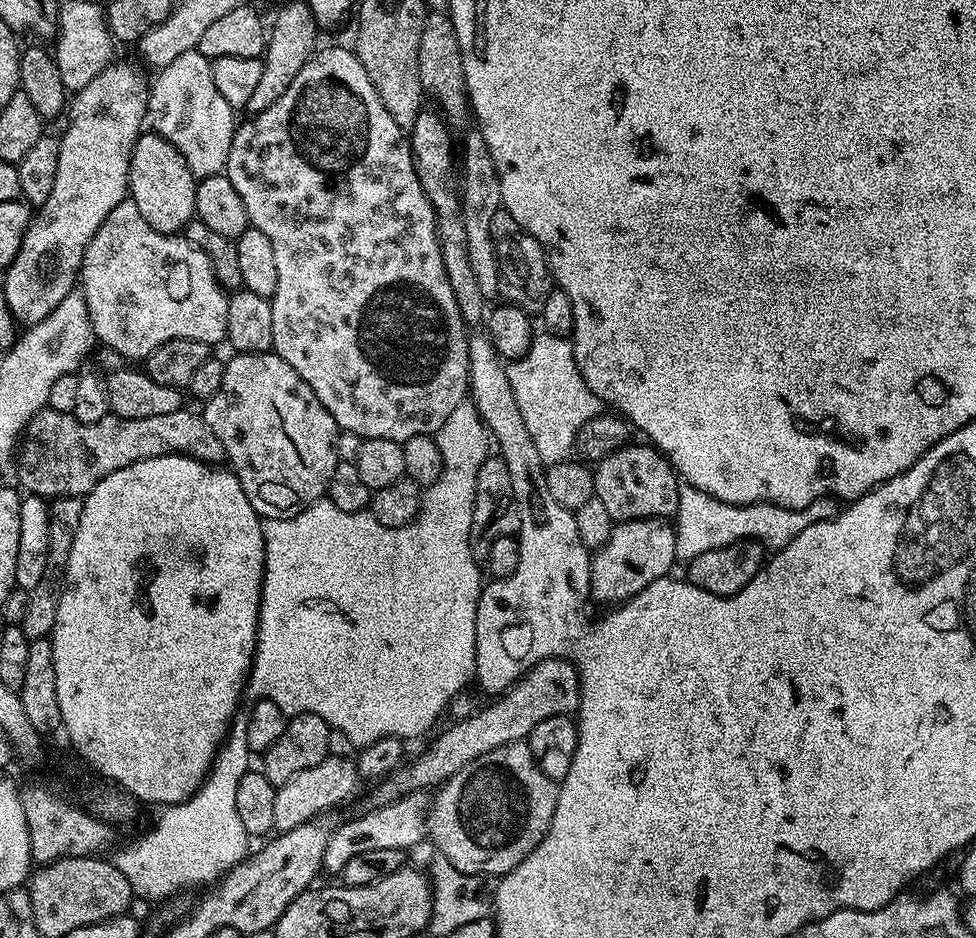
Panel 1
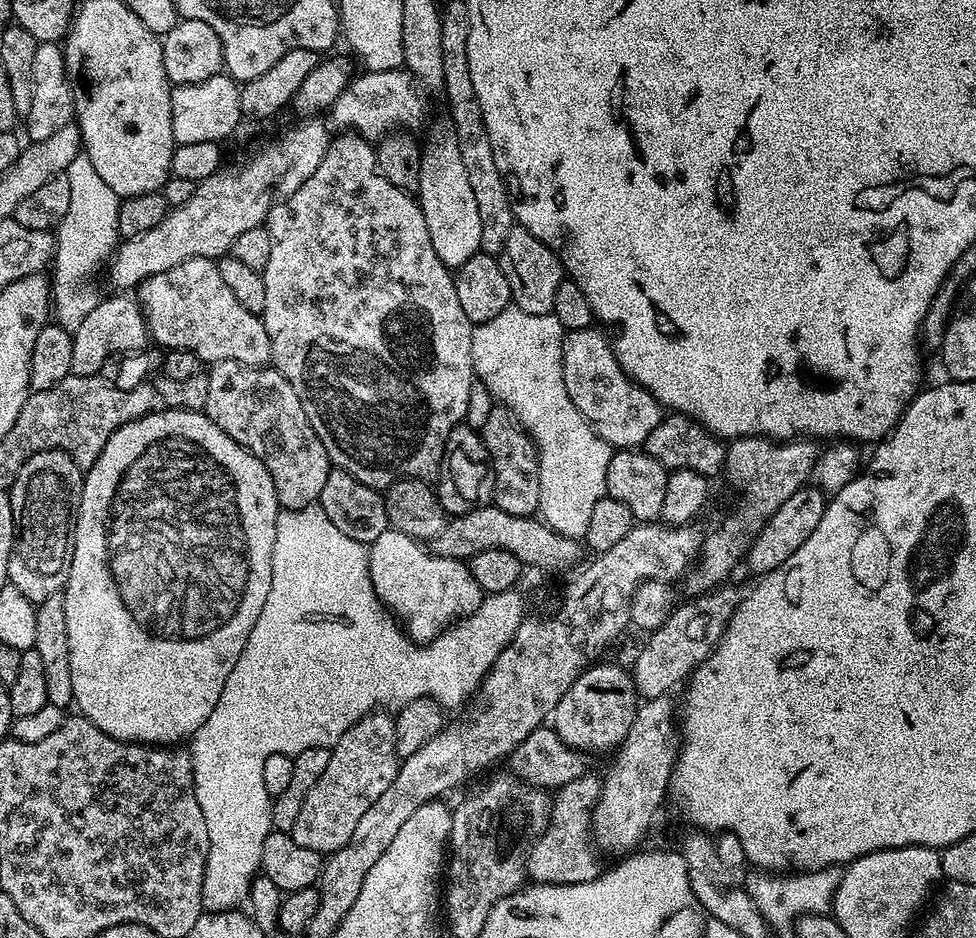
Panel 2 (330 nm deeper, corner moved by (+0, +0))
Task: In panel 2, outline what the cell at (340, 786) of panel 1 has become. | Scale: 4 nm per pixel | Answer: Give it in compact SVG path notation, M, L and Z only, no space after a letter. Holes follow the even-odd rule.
M387 711L370 712L354 722L350 730L346 730L346 734L342 734L342 738L332 745L330 762L322 778L310 786L310 794L306 794L302 810L298 810L298 822L294 822L290 833L294 842L321 854L331 854L346 846L362 814L366 814L390 782L394 782L400 761L394 746L394 719Z

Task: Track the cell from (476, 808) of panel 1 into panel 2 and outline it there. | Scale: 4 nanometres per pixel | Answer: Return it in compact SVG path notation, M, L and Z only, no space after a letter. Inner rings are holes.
M585 774L555 789L548 827L532 841L526 853L526 872L535 883L585 884L600 879L602 865L596 861L597 849L591 829L592 810L600 797L600 785L597 777L595 780L591 774Z

